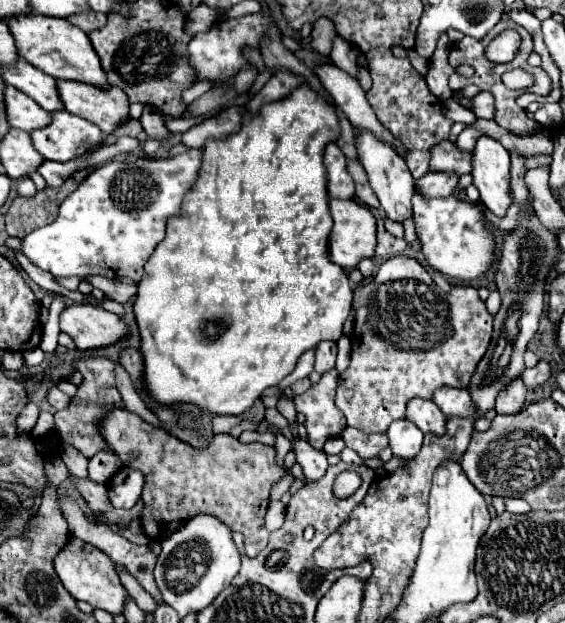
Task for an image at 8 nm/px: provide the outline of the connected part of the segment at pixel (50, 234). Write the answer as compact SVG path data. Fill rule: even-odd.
M189 149L167 159L121 159L97 167L61 203L53 223L23 237L21 253L55 279L111 273L139 283L145 261L165 237L167 219L181 213L185 195L197 183L201 157L203 149Z

